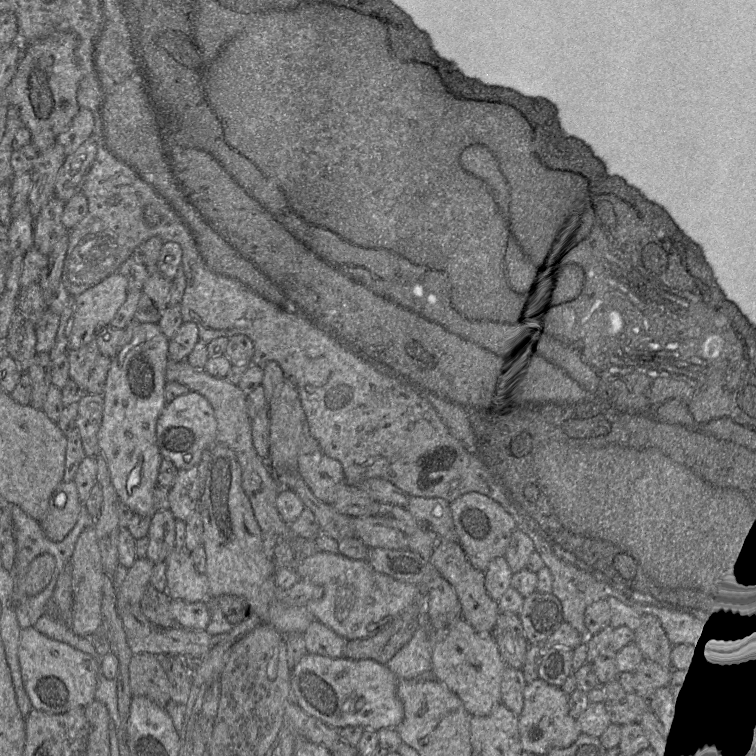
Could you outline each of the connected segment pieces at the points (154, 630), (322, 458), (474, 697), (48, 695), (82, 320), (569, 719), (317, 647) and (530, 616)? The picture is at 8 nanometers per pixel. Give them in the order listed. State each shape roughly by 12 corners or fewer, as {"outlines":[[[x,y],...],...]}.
{"outlines":[[[118,597],[116,608],[132,654],[203,659],[212,635],[233,625],[211,597],[205,630],[153,624]],[[321,449],[300,455],[298,471],[332,505],[346,483],[341,464]],[[463,618],[432,630],[431,672],[472,716],[501,703],[493,637]],[[21,629],[18,658],[34,709],[95,699],[93,656]],[[116,272],[75,297],[68,351],[94,340],[126,300]],[[538,678],[524,689],[523,751],[547,755],[580,736],[569,695]],[[316,620],[302,636],[308,653],[342,657],[348,640]],[[552,593],[526,597],[518,617],[529,644],[543,646],[564,622]]]}

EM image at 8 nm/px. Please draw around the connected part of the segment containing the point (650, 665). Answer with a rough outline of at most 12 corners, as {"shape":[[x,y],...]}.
{"shape":[[645,660],[634,672],[635,693],[650,700],[670,686],[672,671]]}

